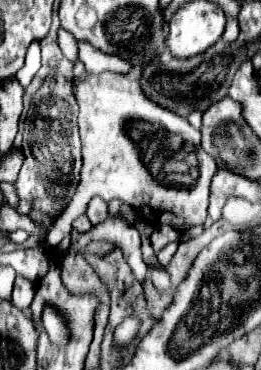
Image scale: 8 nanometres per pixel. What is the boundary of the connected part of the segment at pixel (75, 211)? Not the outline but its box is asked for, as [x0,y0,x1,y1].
[47,72,217,244]

